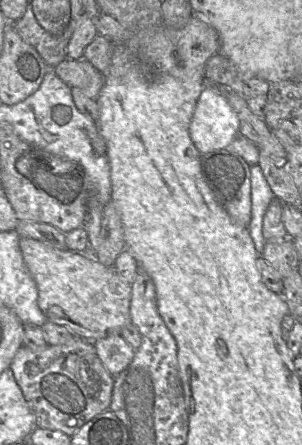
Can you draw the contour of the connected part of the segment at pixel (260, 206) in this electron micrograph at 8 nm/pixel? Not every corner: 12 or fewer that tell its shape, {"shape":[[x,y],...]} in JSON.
{"shape":[[251,166],[249,233],[263,256],[263,218],[275,199],[261,167]]}

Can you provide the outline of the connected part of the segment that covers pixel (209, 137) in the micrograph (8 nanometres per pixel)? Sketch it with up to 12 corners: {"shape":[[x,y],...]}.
{"shape":[[213,86],[201,92],[189,127],[201,154],[226,148],[240,120]]}

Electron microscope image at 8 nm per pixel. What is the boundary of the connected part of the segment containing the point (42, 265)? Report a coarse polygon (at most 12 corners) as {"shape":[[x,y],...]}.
{"shape":[[21,237],[48,321],[87,341],[131,322],[132,287],[85,252]]}

